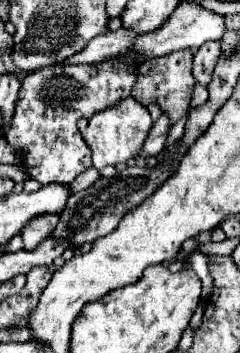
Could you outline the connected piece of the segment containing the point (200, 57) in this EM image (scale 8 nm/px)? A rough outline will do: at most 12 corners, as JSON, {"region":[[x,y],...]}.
{"region":[[208,41],[194,53],[192,75],[210,83],[220,41]]}

